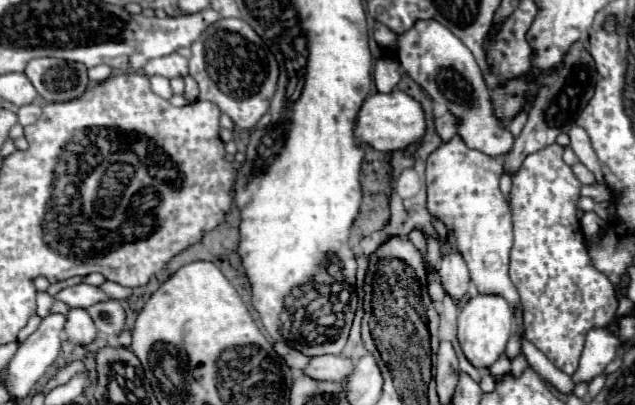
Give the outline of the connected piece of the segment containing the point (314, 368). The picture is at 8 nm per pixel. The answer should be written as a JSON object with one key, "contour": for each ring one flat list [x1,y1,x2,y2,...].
{"contour":[[317,356,303,368,303,372,317,382,339,382,351,368,353,362,343,356]]}

